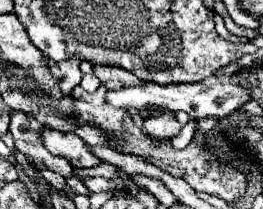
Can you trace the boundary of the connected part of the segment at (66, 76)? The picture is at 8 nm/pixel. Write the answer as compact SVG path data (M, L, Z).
M44 56L44 62L48 62L50 70L52 70L56 76L60 76L62 94L70 96L70 94L72 94L72 88L74 88L76 84L80 84L80 80L82 80L82 72L80 72L80 68L78 68L78 66L80 66L80 60L72 58L72 60L68 60L68 62L54 64L50 58Z

